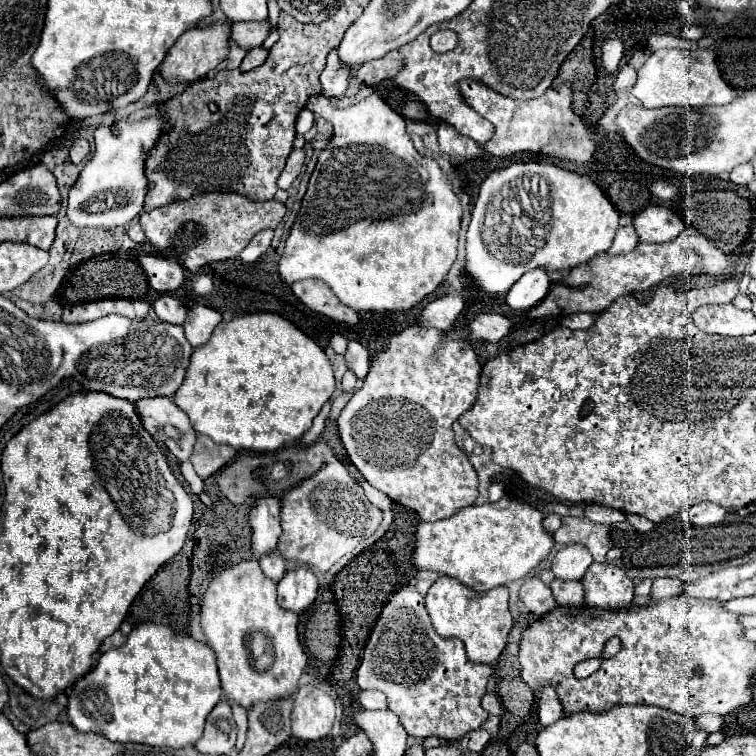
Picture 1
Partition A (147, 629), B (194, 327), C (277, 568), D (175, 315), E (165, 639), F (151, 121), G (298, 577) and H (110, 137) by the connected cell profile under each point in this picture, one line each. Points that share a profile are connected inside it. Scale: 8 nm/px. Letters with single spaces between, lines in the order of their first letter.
A E
B
C
D
F H
G

